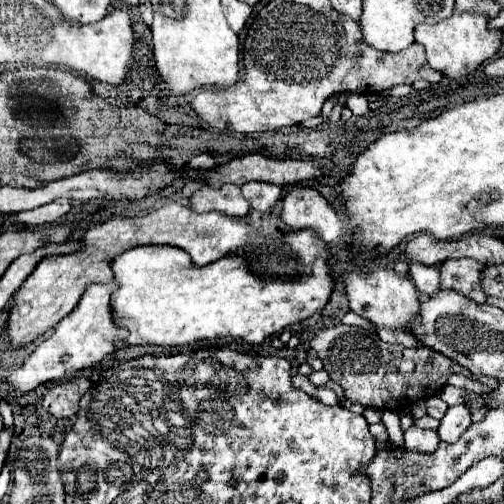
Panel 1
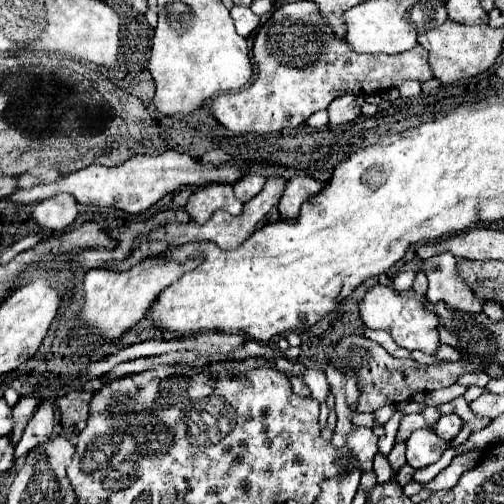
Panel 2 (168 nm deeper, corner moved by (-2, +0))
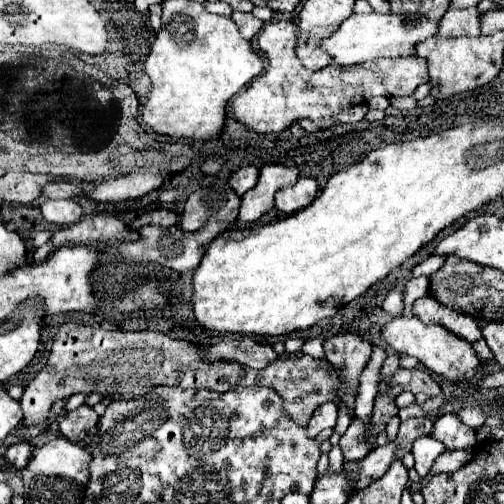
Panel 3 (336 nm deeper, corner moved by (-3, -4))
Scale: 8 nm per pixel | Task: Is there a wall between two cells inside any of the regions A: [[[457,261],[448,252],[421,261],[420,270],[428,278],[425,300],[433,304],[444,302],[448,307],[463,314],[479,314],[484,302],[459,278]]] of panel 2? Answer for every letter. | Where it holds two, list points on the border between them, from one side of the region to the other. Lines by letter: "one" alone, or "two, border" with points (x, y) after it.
A: one

